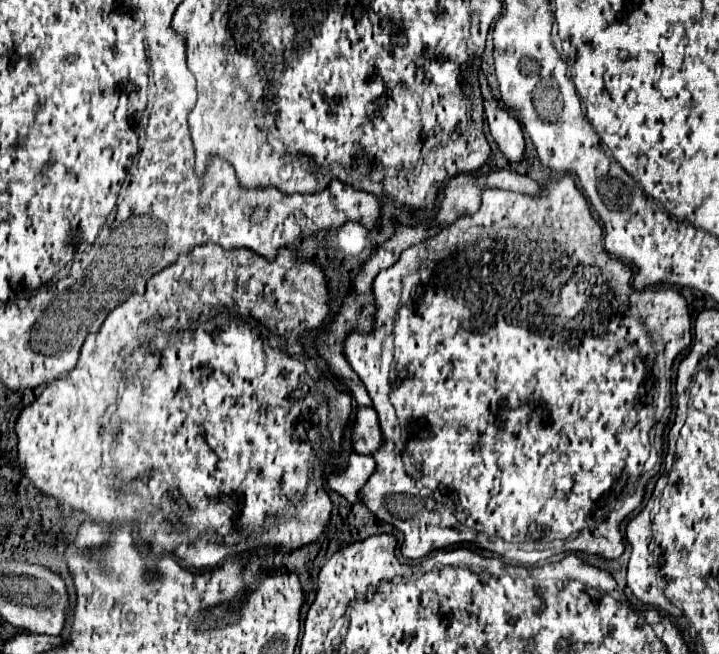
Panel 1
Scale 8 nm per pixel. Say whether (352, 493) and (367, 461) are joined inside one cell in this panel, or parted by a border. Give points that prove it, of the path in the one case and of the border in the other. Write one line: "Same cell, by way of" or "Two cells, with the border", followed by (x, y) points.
Same cell, by way of (365, 474)

